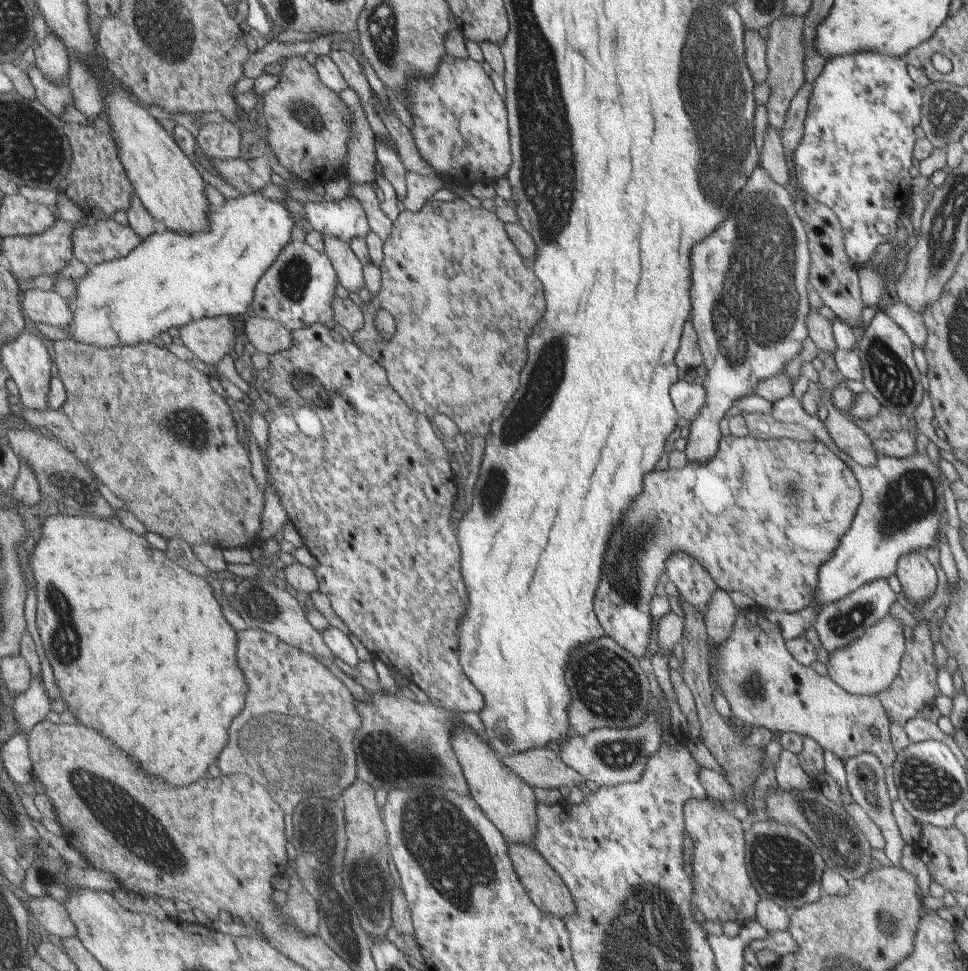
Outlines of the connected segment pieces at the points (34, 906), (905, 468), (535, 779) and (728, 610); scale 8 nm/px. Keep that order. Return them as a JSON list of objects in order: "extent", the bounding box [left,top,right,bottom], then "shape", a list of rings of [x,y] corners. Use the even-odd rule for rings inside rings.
[{"extent":[29,895,78,941],"shape":[[[49,895],[31,897],[29,907],[45,937],[59,941],[65,937],[78,936],[77,927],[60,900]]]},{"extent":[812,452,944,610],"shape":[[[917,452],[913,457],[908,459],[896,459],[889,457],[881,457],[878,455],[875,458],[876,462],[872,467],[860,467],[851,466],[851,470],[855,470],[855,478],[858,480],[859,486],[862,490],[862,502],[858,506],[857,515],[854,517],[853,524],[847,529],[845,537],[842,538],[841,542],[838,544],[838,548],[834,550],[833,556],[821,565],[819,569],[819,574],[817,578],[817,591],[812,594],[813,604],[817,606],[819,610],[828,604],[834,603],[836,600],[843,598],[846,594],[849,594],[852,590],[855,590],[858,586],[863,583],[869,582],[873,579],[886,579],[891,574],[896,571],[896,566],[898,563],[898,558],[901,555],[906,555],[909,553],[915,553],[921,549],[927,549],[929,546],[933,546],[935,542],[935,536],[938,535],[940,526],[944,518],[944,502],[943,502],[943,492],[941,489],[941,484],[939,483],[939,467],[936,468],[929,462],[927,455],[920,456]]]},{"extent":[498,747,584,789],"shape":[[[547,747],[498,759],[532,787],[557,789],[567,786],[570,789],[584,783],[584,778],[573,767],[567,766],[558,752]]]},{"extent":[703,588,738,647],"shape":[[[715,588],[706,606],[706,613],[703,615],[708,644],[711,647],[717,647],[727,640],[737,614],[738,610],[735,609],[729,593],[721,588]]]}]

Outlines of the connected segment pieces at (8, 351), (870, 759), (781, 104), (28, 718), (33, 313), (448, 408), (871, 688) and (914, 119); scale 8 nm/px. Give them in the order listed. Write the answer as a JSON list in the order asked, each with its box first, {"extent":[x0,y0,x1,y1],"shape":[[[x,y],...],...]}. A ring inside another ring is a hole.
[{"extent":[2,332,53,411],"shape":[[[24,332],[7,343],[2,352],[6,367],[10,370],[10,376],[15,382],[19,392],[19,405],[28,408],[30,411],[44,411],[50,408],[50,394],[52,391],[51,370],[53,360],[49,360],[49,350],[43,344],[43,340],[35,338]]]},{"extent":[844,753,903,867],"shape":[[[861,753],[860,755],[848,758],[844,761],[844,771],[846,778],[846,786],[851,798],[856,802],[877,826],[884,840],[882,851],[890,860],[894,867],[901,867],[899,859],[902,853],[903,841],[897,830],[895,821],[890,811],[890,800],[885,789],[884,782],[884,766],[869,753]]]},{"extent":[764,15,806,134],"shape":[[[780,15],[767,28],[765,36],[765,62],[767,76],[764,83],[770,90],[764,107],[769,126],[780,134],[780,126],[784,123],[789,102],[796,95],[799,87],[804,83],[803,59],[806,56],[803,42],[803,16]]]},{"extent":[13,681,52,734],"shape":[[[43,681],[31,682],[29,690],[15,699],[13,712],[20,726],[19,734],[30,733],[39,723],[52,717],[51,700]]]},{"extent":[22,288,72,327],"shape":[[[31,288],[24,292],[22,310],[32,322],[67,327],[72,321],[72,310],[67,300],[54,291]]]},{"extent":[350,198,543,436],"shape":[[[430,198],[419,211],[414,213],[407,210],[402,211],[392,221],[389,236],[382,242],[382,263],[379,270],[382,285],[375,294],[370,296],[367,303],[362,304],[360,309],[364,316],[364,323],[359,330],[350,333],[351,340],[355,342],[355,346],[359,347],[359,350],[366,351],[368,355],[371,355],[371,358],[375,359],[375,362],[380,362],[383,365],[383,368],[387,371],[387,378],[390,379],[390,385],[394,387],[408,407],[414,408],[415,411],[427,418],[437,413],[445,415],[455,422],[455,426],[458,427],[461,434],[469,433],[471,436],[485,436],[490,430],[491,421],[499,418],[505,410],[507,402],[511,400],[509,394],[513,394],[515,388],[517,388],[515,376],[519,376],[519,370],[525,364],[521,358],[515,358],[515,324],[517,324],[517,350],[519,350],[519,344],[521,344],[521,352],[525,352],[525,338],[531,332],[533,324],[543,314],[541,284],[533,276],[533,272],[529,272],[529,268],[525,268],[523,258],[517,254],[517,250],[513,248],[513,243],[504,231],[504,223],[497,219],[494,212],[488,212],[481,206],[478,208],[471,207],[463,198],[456,198],[452,202],[442,202]],[[379,311],[388,312],[394,318],[394,325],[391,328],[393,332],[390,332],[387,339],[379,336],[379,330],[375,326],[375,318],[377,318]],[[405,324],[409,324],[407,332],[403,332]]]},{"extent":[826,614,903,696],"shape":[[[887,614],[877,624],[870,626],[857,640],[829,652],[826,675],[852,695],[876,696],[897,676],[899,658],[902,658],[903,653],[901,626]]]},{"extent":[791,53,922,267],"shape":[[[879,53],[833,57],[814,79],[807,100],[803,132],[791,155],[796,186],[808,197],[831,209],[844,232],[844,251],[857,267],[867,263],[877,246],[891,243],[897,216],[909,198],[909,166],[915,142],[913,128],[921,120],[922,98],[907,76],[903,60]]]}]

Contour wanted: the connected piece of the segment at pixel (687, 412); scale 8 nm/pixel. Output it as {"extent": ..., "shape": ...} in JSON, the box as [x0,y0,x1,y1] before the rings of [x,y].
{"extent":[671,381,706,422],"shape":[[[700,381],[691,384],[677,382],[675,390],[671,390],[671,398],[675,398],[675,410],[679,410],[679,416],[691,422],[704,407],[706,390]]]}

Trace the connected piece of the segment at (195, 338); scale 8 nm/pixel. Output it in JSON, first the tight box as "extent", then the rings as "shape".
{"extent":[179,315,235,364],"shape":[[[227,315],[191,321],[179,331],[183,345],[207,364],[219,364],[235,346],[235,326]]]}

